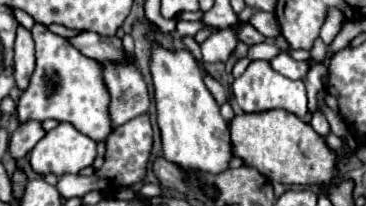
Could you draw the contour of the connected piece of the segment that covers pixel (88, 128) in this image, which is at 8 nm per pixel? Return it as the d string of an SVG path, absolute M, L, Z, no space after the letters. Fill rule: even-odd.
M34 24L32 38L36 42L36 70L28 90L18 100L18 120L54 118L70 122L96 142L104 140L112 132L112 124L108 124L108 90L100 76L100 64L80 54L66 38L52 34L44 24Z

